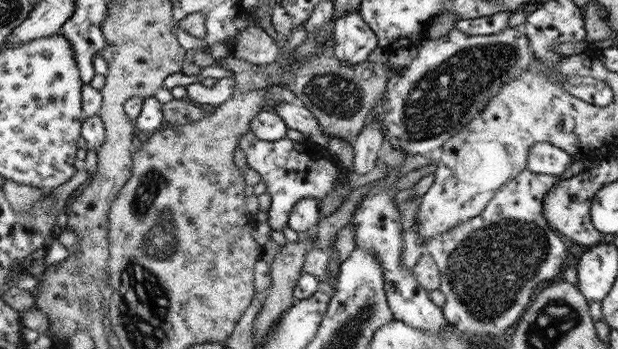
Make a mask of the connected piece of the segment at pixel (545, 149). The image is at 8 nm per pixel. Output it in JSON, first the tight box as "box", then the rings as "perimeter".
{"box":[526,143,576,178],"perimeter":[[[536,143],[527,153],[526,169],[534,174],[547,174],[559,178],[576,159],[549,143]]]}

